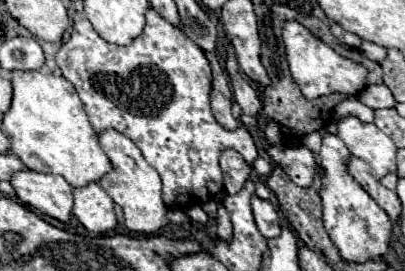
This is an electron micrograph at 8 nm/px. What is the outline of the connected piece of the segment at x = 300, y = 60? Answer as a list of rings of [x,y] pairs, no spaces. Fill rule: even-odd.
[[[295,19],[285,21],[283,43],[285,43],[285,59],[289,65],[291,77],[301,87],[301,93],[307,99],[317,99],[329,93],[359,95],[367,87],[367,69],[361,63],[341,57],[339,53],[335,53],[329,45],[325,45],[319,37],[315,37],[307,27],[297,23]]]

